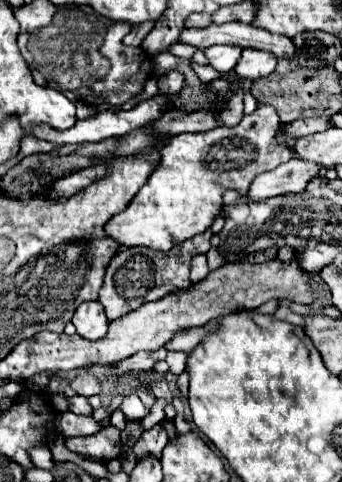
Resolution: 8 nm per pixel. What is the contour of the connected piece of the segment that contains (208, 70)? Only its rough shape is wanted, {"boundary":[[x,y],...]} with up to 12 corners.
{"boundary":[[189,62],[203,84],[219,78],[221,74],[209,64]]}

